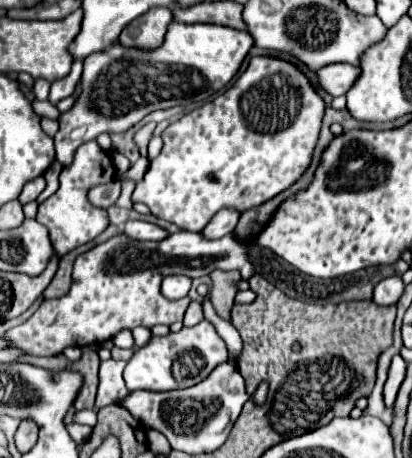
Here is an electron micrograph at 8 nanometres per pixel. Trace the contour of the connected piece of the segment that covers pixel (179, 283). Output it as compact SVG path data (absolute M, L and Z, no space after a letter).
M165 276L163 284L161 284L161 294L169 300L177 300L177 298L183 298L187 296L191 288L191 278L189 276Z

